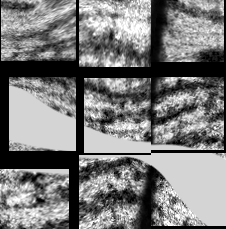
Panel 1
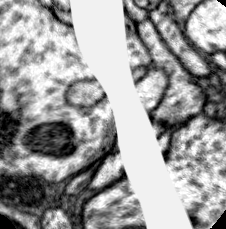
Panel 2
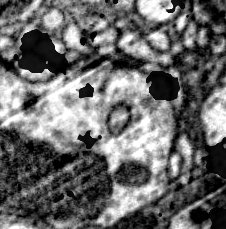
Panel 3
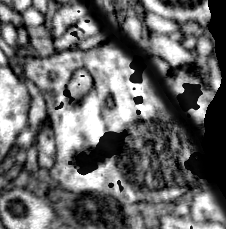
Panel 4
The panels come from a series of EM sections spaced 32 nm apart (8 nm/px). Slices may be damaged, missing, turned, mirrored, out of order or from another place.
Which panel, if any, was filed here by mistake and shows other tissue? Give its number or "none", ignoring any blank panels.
1

